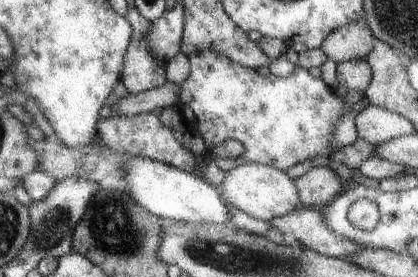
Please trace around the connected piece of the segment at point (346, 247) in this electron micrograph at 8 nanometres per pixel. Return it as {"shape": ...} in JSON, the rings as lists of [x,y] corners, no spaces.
{"shape":[[[297,206],[293,212],[269,220],[269,226],[279,230],[283,236],[291,234],[299,244],[329,258],[349,260],[351,254],[363,250],[359,244],[329,230],[323,222],[321,208]]]}

